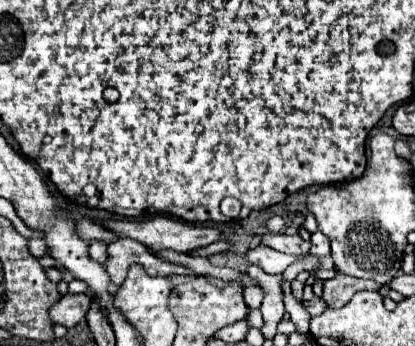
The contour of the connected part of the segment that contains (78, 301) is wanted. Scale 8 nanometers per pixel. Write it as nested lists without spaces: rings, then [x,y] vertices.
[[[65,294],[51,306],[49,316],[55,324],[73,328],[81,318],[85,318],[89,306],[91,298],[87,294]]]

